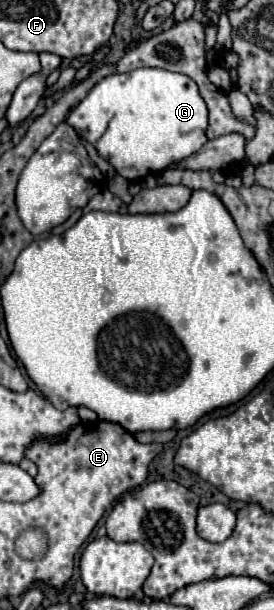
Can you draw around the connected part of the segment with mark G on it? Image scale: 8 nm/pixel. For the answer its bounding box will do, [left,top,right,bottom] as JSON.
[66,68,208,182]

